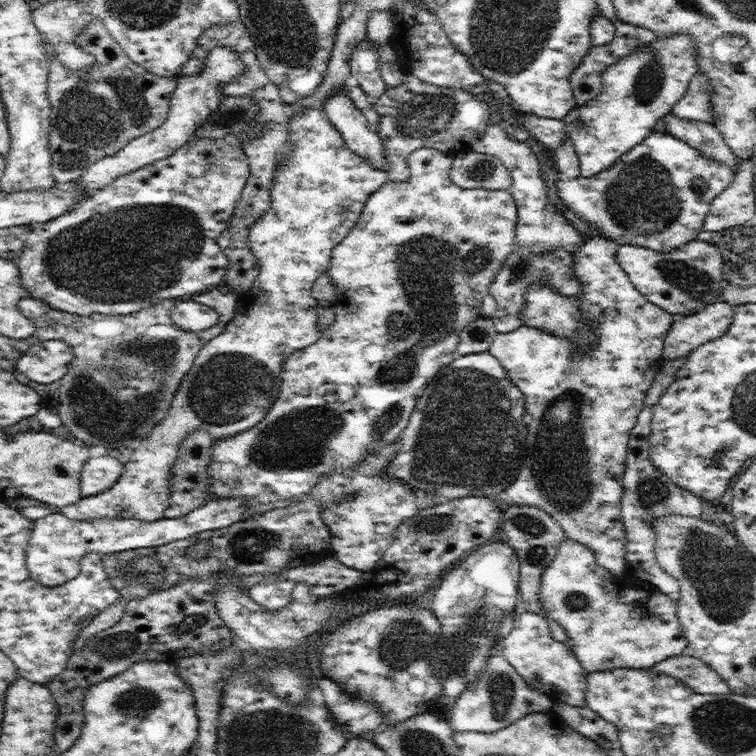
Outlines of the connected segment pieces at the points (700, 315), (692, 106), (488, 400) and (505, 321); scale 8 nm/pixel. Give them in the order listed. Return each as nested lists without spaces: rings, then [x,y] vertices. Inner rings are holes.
[[[723,300],[703,306],[693,316],[683,316],[683,320],[671,324],[665,334],[665,344],[661,350],[663,360],[685,358],[705,342],[721,338],[729,330],[731,320],[733,306]]]
[[[695,74],[695,78],[687,86],[685,96],[671,108],[671,114],[681,120],[711,124],[715,120],[709,106],[711,98],[713,98],[713,90],[711,90],[709,78],[705,74]]]
[[[477,352],[477,354],[459,356],[459,358],[455,356],[453,362],[447,364],[445,368],[441,368],[441,370],[433,376],[433,380],[425,386],[423,394],[421,394],[419,400],[417,400],[415,410],[411,412],[409,424],[407,424],[405,430],[399,434],[395,454],[393,454],[393,458],[389,460],[389,466],[385,466],[383,472],[385,472],[385,476],[397,478],[397,480],[401,480],[403,484],[407,484],[415,494],[431,492],[431,494],[435,494],[435,496],[443,496],[443,498],[455,500],[455,498],[467,496],[467,492],[465,492],[463,488],[471,488],[473,494],[485,496],[485,498],[489,498],[489,500],[495,500],[495,496],[497,496],[499,492],[505,492],[505,490],[513,484],[513,480],[517,478],[517,474],[521,472],[521,466],[523,466],[523,462],[525,462],[525,454],[527,454],[527,452],[525,452],[525,442],[527,442],[527,422],[525,422],[525,420],[527,420],[527,418],[523,418],[523,416],[525,416],[525,398],[523,398],[523,392],[507,380],[507,374],[505,374],[503,366],[499,364],[499,360],[497,360],[493,354],[489,354],[489,352]],[[481,484],[487,486],[487,494],[481,494],[481,490],[475,490],[475,488],[481,488]]]
[[[515,248],[507,256],[507,260],[503,262],[503,268],[495,274],[495,280],[489,286],[489,294],[497,302],[495,314],[491,316],[497,334],[507,334],[507,332],[513,332],[513,330],[517,330],[521,326],[521,310],[525,306],[525,290],[527,290],[527,286],[539,284],[539,282],[551,286],[561,296],[575,298],[577,294],[583,292],[581,282],[573,274],[573,256],[569,252],[559,248],[555,252],[535,254],[535,252],[525,252],[525,250]]]

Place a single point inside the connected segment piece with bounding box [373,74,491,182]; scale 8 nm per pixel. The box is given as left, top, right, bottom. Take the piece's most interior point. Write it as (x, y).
(413, 115)

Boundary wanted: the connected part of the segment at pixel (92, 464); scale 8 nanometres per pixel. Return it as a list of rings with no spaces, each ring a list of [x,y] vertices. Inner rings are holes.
[[[111,456],[89,458],[79,476],[83,498],[109,490],[119,480],[121,474],[123,474],[123,462],[117,462]]]

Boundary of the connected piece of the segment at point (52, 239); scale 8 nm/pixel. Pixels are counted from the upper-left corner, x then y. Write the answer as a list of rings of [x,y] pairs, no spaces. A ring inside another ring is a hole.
[[[225,136],[219,140],[193,140],[185,146],[185,150],[179,150],[177,154],[169,156],[167,160],[155,162],[153,166],[145,166],[141,170],[135,170],[127,176],[121,178],[121,182],[115,184],[107,184],[103,186],[99,192],[95,192],[91,198],[77,202],[75,206],[69,208],[67,214],[63,214],[61,218],[53,218],[51,222],[45,224],[35,224],[29,228],[29,232],[23,238],[23,248],[21,248],[21,256],[15,262],[19,266],[19,276],[23,282],[23,288],[27,290],[29,298],[37,298],[37,300],[45,300],[51,308],[61,310],[61,312],[69,312],[69,314],[79,314],[79,316],[89,316],[89,314],[103,314],[103,316],[131,316],[137,314],[145,308],[151,308],[163,300],[179,300],[179,298],[193,298],[195,294],[213,290],[217,284],[221,284],[223,276],[229,270],[229,260],[227,256],[219,250],[217,238],[225,232],[235,204],[241,200],[241,192],[245,188],[245,182],[249,178],[249,160],[245,156],[245,150],[239,148],[237,144],[237,136]]]

